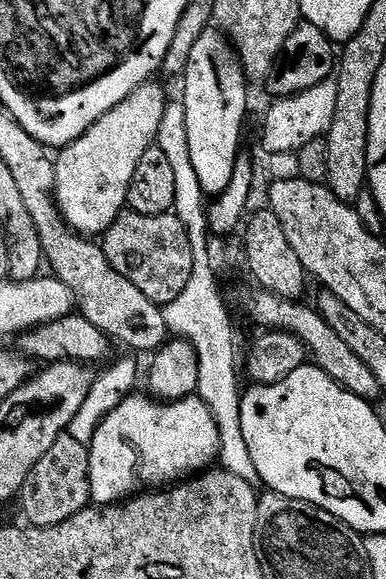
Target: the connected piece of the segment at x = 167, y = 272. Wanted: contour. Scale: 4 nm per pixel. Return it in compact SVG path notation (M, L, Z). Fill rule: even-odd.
M125 210L103 233L102 247L110 266L114 266L122 278L134 282L150 302L161 306L174 302L190 283L190 274L194 270L190 238L186 226L182 226L172 212L151 216Z

